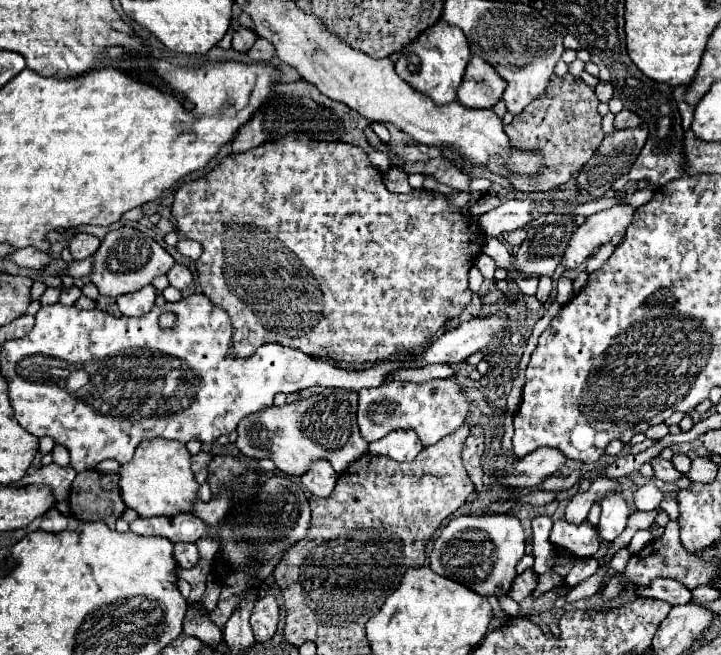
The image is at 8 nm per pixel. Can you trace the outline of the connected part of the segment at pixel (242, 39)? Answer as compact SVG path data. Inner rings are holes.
M240 26L236 32L234 32L234 40L232 40L232 48L236 52L248 52L252 48L252 44L256 42L256 34L244 26Z

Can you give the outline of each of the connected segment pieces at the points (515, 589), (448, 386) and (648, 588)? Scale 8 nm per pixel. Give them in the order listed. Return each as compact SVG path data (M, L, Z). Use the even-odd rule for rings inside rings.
M528 568L522 576L516 576L514 582L512 582L512 588L510 588L510 598L520 602L524 600L526 596L532 594L532 590L536 588L536 572L532 568Z
M436 378L422 384L390 382L388 386L360 390L358 396L358 426L366 442L376 442L398 428L410 428L424 446L430 446L452 434L468 414L468 398L456 378Z
M656 578L652 584L640 586L640 584L632 584L634 592L638 596L644 598L658 598L658 600L666 600L672 606L676 604L686 604L692 600L692 592L678 580L672 578Z

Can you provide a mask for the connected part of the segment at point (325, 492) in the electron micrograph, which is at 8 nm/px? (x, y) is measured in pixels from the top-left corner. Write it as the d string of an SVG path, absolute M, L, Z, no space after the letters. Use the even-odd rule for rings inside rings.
M316 462L306 476L302 476L302 484L318 498L328 498L336 486L338 474L332 472L332 466L328 462Z

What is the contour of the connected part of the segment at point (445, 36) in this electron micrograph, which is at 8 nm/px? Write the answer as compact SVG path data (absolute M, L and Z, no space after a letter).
M442 20L434 24L430 30L424 30L418 36L418 40L412 42L408 50L404 50L398 56L396 72L410 86L430 96L432 102L448 104L456 100L456 88L462 84L462 76L464 76L468 60L470 60L470 46L464 32Z

